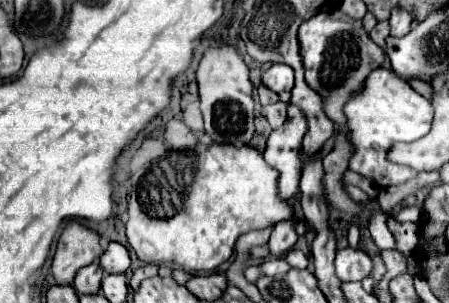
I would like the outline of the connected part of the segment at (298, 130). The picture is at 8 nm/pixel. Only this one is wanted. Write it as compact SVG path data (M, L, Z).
M288 105L288 119L282 127L270 133L264 159L280 173L278 193L282 199L292 197L300 183L300 149L306 133L306 119L298 107Z

